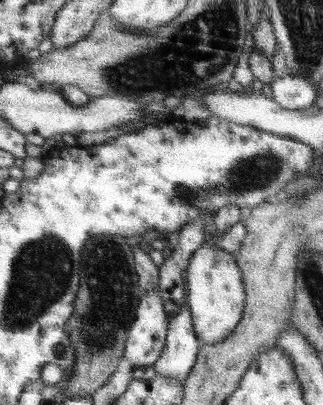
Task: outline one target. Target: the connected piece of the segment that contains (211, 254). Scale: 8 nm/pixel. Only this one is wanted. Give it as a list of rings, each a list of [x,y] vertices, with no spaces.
[[[228,205],[215,212],[212,235],[205,237],[205,242],[193,252],[184,273],[188,298],[185,303],[190,307],[194,331],[201,345],[222,343],[243,320],[243,311],[246,310],[246,289],[238,260],[235,255],[221,250],[216,245],[216,240],[240,221],[242,211],[238,205]]]

